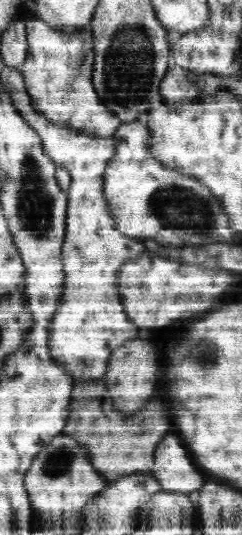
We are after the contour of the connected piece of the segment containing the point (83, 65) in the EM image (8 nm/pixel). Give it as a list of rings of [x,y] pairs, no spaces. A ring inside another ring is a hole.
[[[38,18],[27,22],[27,42],[28,53],[20,69],[24,75],[25,93],[28,93],[32,109],[55,127],[62,127],[84,136],[112,138],[122,121],[115,113],[110,113],[94,93],[91,80],[92,32],[85,30],[77,31],[75,34],[63,34]]]

